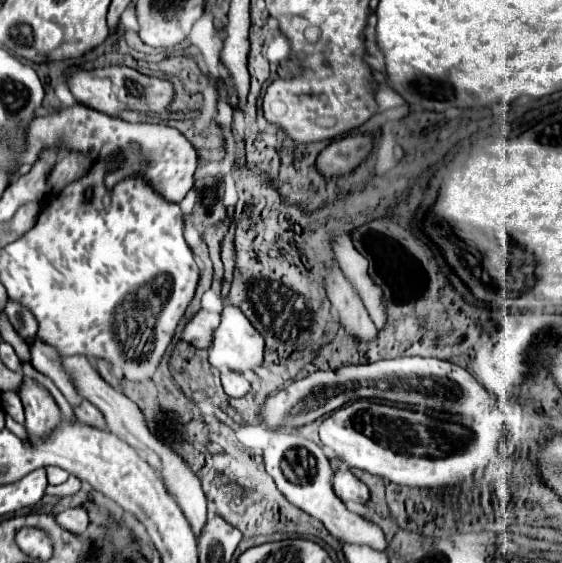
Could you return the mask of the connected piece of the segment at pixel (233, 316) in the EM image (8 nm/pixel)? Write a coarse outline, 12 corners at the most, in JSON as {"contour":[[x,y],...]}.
{"contour":[[225,305],[209,347],[217,369],[253,373],[265,339],[237,307]]}

